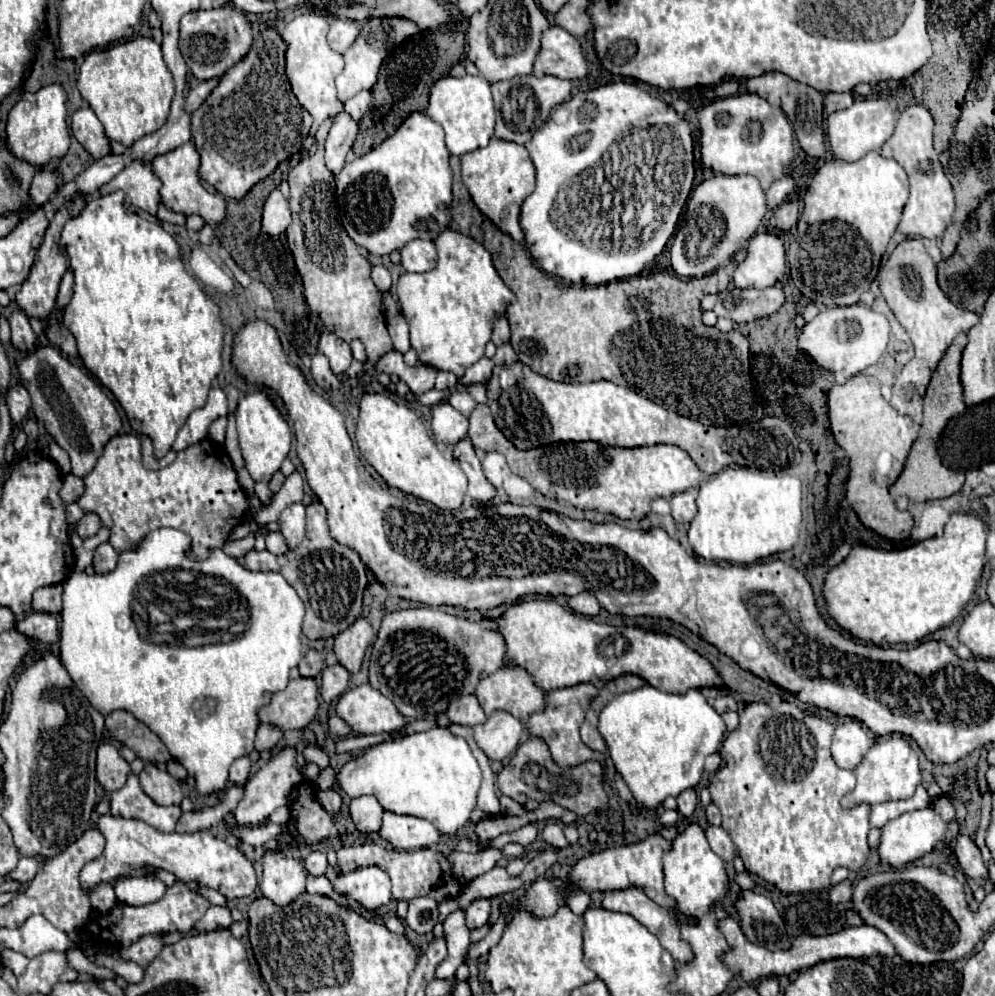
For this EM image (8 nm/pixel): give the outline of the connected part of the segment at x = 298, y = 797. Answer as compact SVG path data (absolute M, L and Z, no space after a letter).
M300 784L294 792L292 818L294 834L306 844L316 844L328 836L338 836L344 832L344 820L328 814L314 798L314 790L306 784Z

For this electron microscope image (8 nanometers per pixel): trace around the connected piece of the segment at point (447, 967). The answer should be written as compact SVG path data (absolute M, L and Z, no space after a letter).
M458 908L444 920L448 956L436 966L434 978L452 978L456 968L464 962L468 952L468 928L464 922L464 910Z

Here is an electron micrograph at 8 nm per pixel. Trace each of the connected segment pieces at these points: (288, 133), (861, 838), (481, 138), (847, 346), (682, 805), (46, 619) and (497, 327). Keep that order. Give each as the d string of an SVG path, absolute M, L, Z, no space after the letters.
M264 30L264 38L276 42L258 44L258 58L254 58L252 46L192 114L192 140L202 156L200 178L212 184L224 198L244 198L282 160L300 152L310 132L312 116L298 104L284 72L286 44L274 30Z
M764 702L748 704L740 712L740 726L722 742L724 766L710 780L712 800L722 812L722 828L730 834L744 868L786 894L828 890L834 868L846 866L848 870L858 870L870 854L870 804L850 810L840 806L840 798L854 788L856 778L854 772L834 764L830 754L832 734L832 724L804 714L796 704L782 702L776 710Z
M444 76L434 84L430 92L426 116L430 116L444 128L446 146L450 154L464 156L466 152L484 148L494 134L494 102L488 80L482 76L464 76L464 78Z
M852 304L828 308L820 312L812 322L806 322L798 336L798 348L810 354L820 368L844 372L846 376L856 376L864 368L878 362L878 358L886 352L888 336L890 326L882 314L874 312L864 304Z
M690 788L690 790L682 792L676 800L678 800L678 812L684 814L684 816L692 816L692 812L694 812L694 808L696 808L696 802L698 802L696 792Z
M30 614L28 618L24 618L22 622L16 622L14 626L18 632L32 636L44 644L54 644L58 642L58 624L50 614Z
M500 316L496 322L494 322L494 332L492 332L492 342L496 346L504 344L510 340L510 326L508 326L508 320L506 316Z

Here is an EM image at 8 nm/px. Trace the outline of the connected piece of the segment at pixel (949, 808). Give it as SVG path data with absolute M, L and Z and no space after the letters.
M942 796L942 798L938 798L938 800L934 800L932 802L932 808L944 818L944 820L952 820L954 818L954 806L952 806L952 802L950 802L950 796Z

